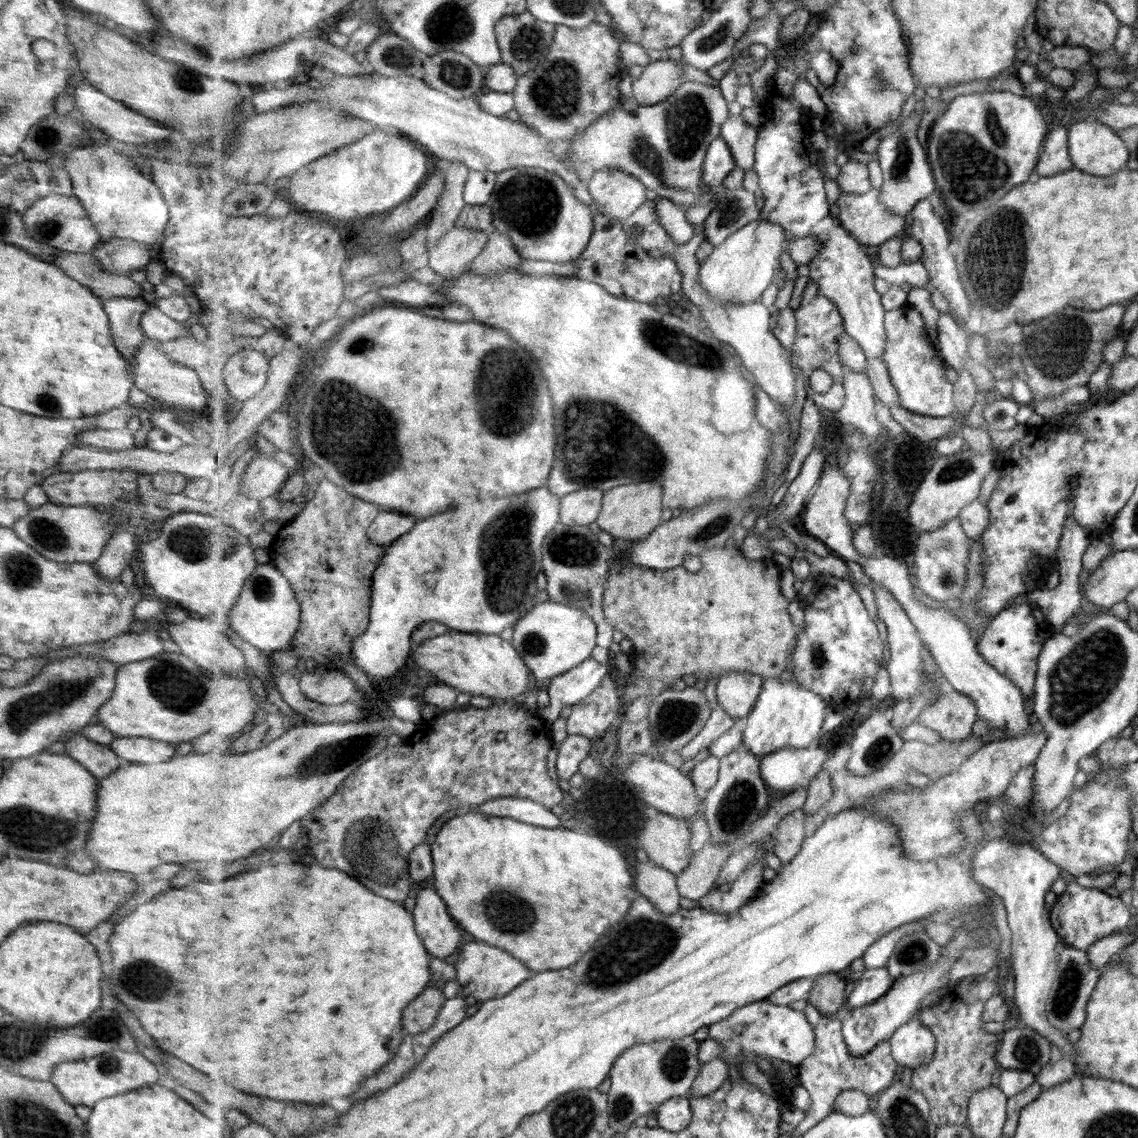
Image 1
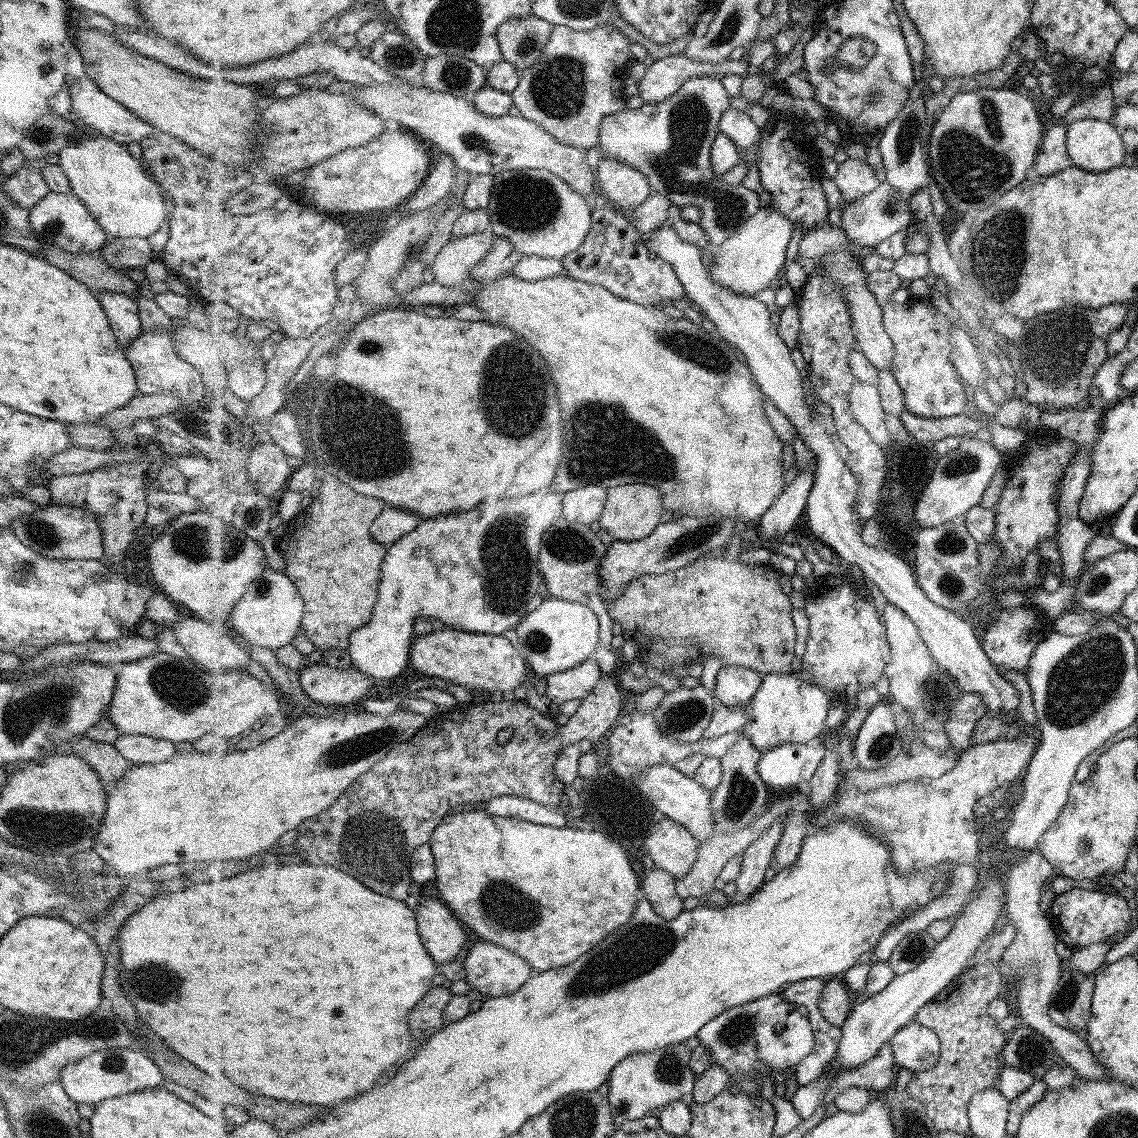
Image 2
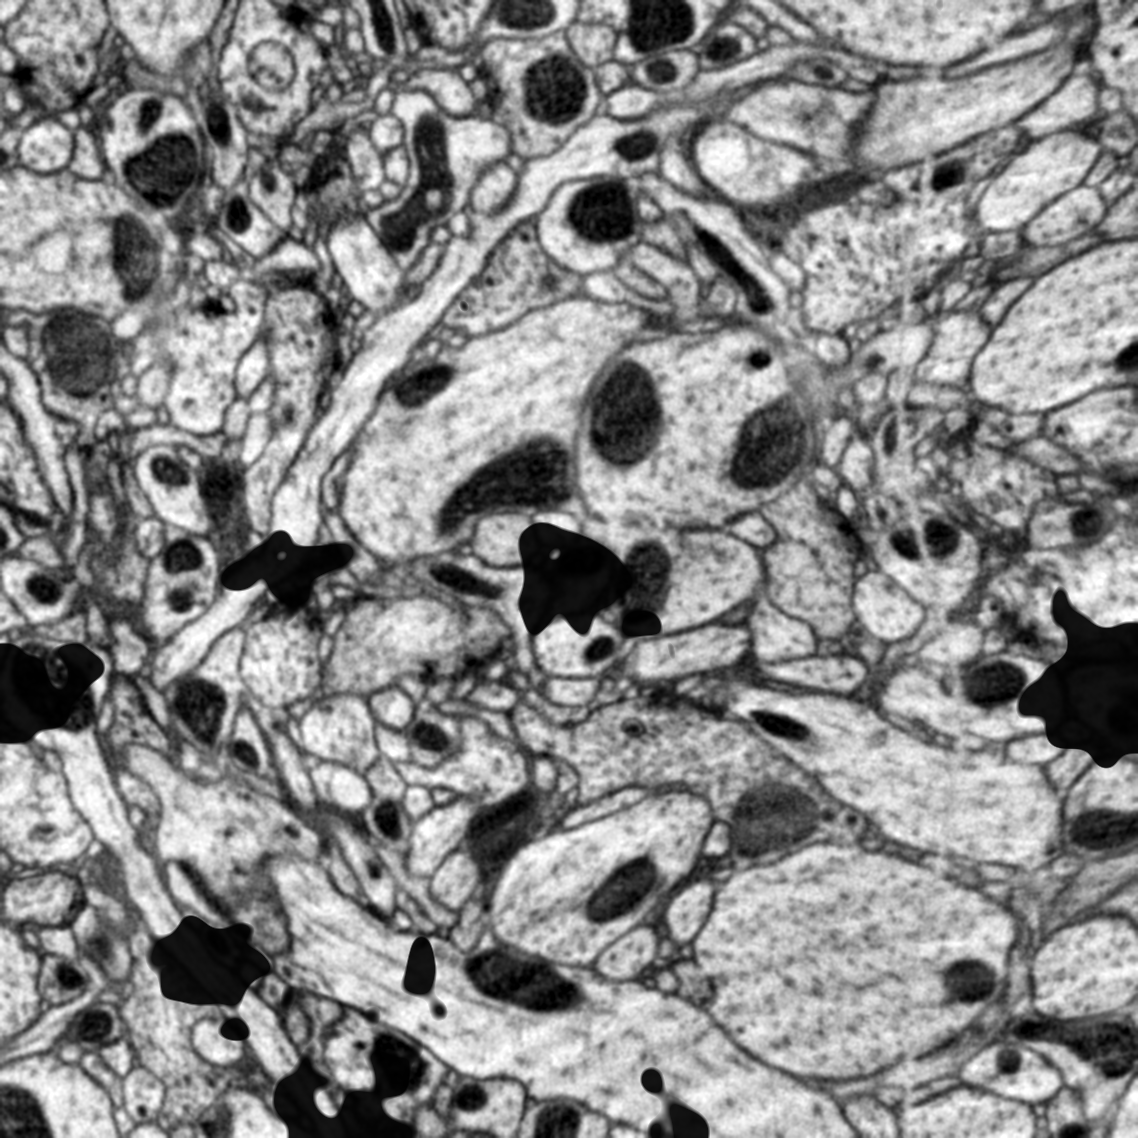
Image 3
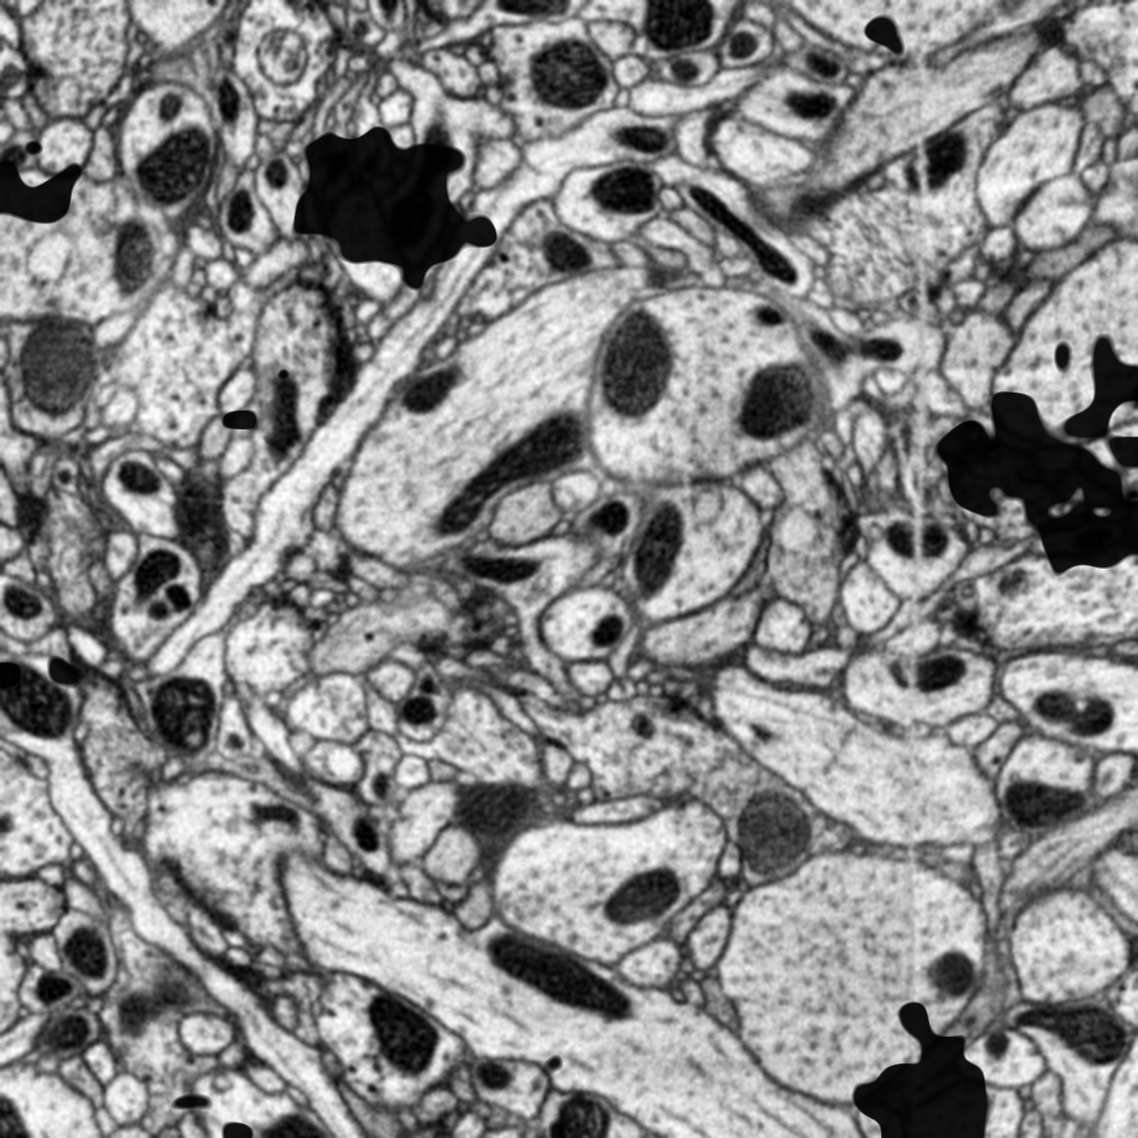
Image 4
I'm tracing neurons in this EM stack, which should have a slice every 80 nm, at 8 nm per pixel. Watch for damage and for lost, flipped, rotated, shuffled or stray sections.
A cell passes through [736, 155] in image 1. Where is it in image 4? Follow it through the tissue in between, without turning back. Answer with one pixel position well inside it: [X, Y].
[397, 110]

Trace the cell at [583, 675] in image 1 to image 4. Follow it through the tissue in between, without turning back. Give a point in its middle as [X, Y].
[593, 678]

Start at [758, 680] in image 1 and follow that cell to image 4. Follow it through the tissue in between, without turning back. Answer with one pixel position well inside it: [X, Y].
[394, 679]

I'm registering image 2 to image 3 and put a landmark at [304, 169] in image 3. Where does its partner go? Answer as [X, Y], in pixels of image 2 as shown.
[823, 154]

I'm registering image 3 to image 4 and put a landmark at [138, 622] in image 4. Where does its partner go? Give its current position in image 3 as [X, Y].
[158, 613]

